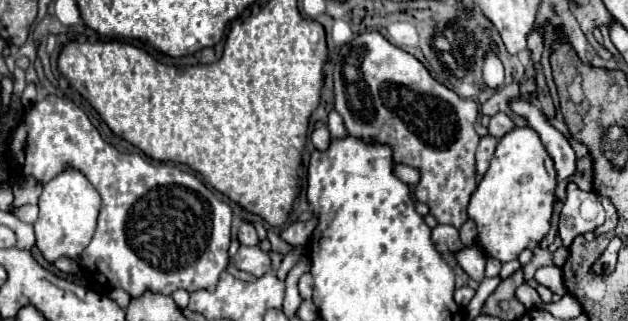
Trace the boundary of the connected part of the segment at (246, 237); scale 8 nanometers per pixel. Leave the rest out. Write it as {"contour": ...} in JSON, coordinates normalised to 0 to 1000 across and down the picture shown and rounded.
{"contour":[[[384,698],[377,735],[381,735],[384,760],[390,760],[390,766],[409,766],[409,723],[406,723],[403,698]]]}

